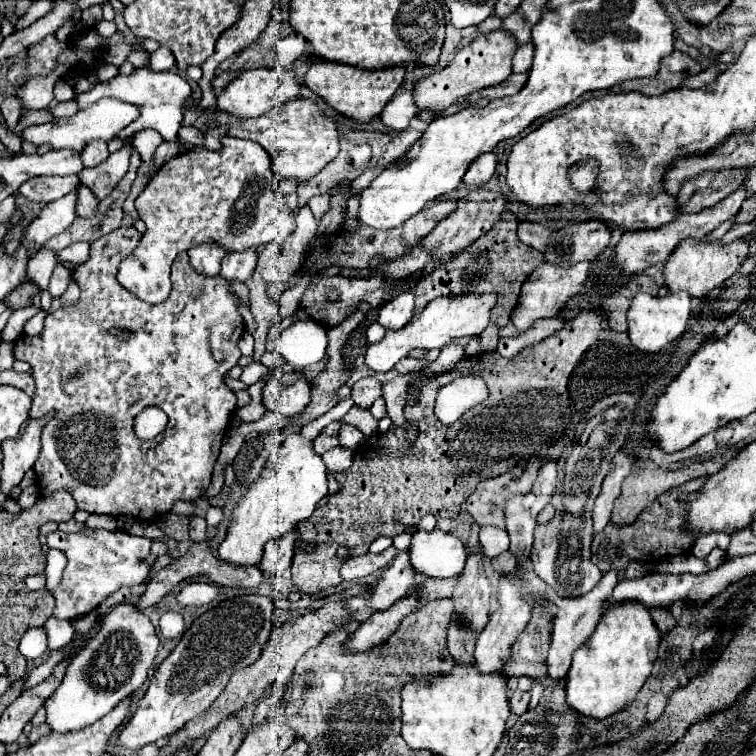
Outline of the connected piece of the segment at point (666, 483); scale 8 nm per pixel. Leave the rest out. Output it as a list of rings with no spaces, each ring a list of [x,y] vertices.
[[[728,450],[728,452],[724,452],[724,454],[718,456],[718,458],[704,460],[704,462],[694,462],[694,464],[690,464],[688,468],[674,470],[674,472],[662,470],[662,468],[654,466],[652,460],[636,460],[636,462],[634,462],[634,468],[632,468],[632,472],[630,472],[630,476],[628,476],[628,478],[624,480],[624,484],[622,484],[622,494],[620,494],[620,496],[616,498],[616,502],[614,502],[612,522],[618,524],[618,526],[632,524],[632,522],[640,516],[640,512],[642,512],[644,508],[648,508],[660,494],[664,494],[664,492],[670,490],[670,488],[682,486],[682,484],[688,482],[688,480],[700,478],[700,476],[712,476],[712,474],[716,474],[716,472],[718,472],[730,458],[734,458],[736,454],[738,454],[738,450]]]

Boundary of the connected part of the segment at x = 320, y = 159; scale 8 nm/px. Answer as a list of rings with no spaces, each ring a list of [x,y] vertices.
[[[298,98],[274,108],[268,114],[262,114],[260,118],[250,118],[250,120],[240,120],[240,118],[234,118],[232,114],[216,112],[216,110],[204,110],[202,114],[210,116],[212,120],[210,126],[230,124],[230,130],[228,130],[230,136],[248,138],[264,146],[272,158],[272,170],[278,178],[294,178],[296,182],[306,182],[312,176],[316,176],[330,160],[334,160],[340,150],[336,124],[330,118],[326,118],[318,110],[316,102],[312,100]]]

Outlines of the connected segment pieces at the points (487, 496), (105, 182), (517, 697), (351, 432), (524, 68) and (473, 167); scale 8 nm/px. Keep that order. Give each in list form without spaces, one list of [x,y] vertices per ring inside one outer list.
[[[530,458],[526,468],[514,466],[510,472],[498,478],[482,480],[466,500],[466,510],[476,520],[476,524],[490,524],[504,530],[504,502],[516,494],[530,492],[538,476],[538,466],[540,458]]]
[[[126,144],[120,150],[116,150],[114,154],[108,156],[108,160],[104,160],[102,164],[94,166],[94,168],[84,168],[84,172],[80,172],[80,182],[84,186],[88,186],[98,200],[106,198],[112,188],[124,178],[126,170],[128,170],[128,160],[130,160],[130,152],[132,146]]]
[[[516,690],[514,696],[508,700],[510,710],[512,710],[516,716],[522,716],[522,714],[528,710],[528,702],[530,702],[530,692],[520,692],[520,690]]]
[[[343,424],[339,431],[339,442],[341,446],[356,451],[356,448],[362,443],[364,434],[353,425]]]
[[[522,44],[512,60],[512,72],[528,72],[532,66],[532,56],[534,56],[534,48],[532,44]]]
[[[492,152],[484,154],[470,164],[470,168],[464,176],[464,184],[472,186],[472,188],[480,188],[492,178],[494,170],[496,170],[496,156]]]

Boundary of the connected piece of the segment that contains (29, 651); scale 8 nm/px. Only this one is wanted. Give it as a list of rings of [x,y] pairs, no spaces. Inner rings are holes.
[[[30,628],[28,632],[24,632],[24,636],[20,640],[20,652],[28,660],[42,656],[46,650],[48,650],[48,640],[46,640],[44,628]]]

